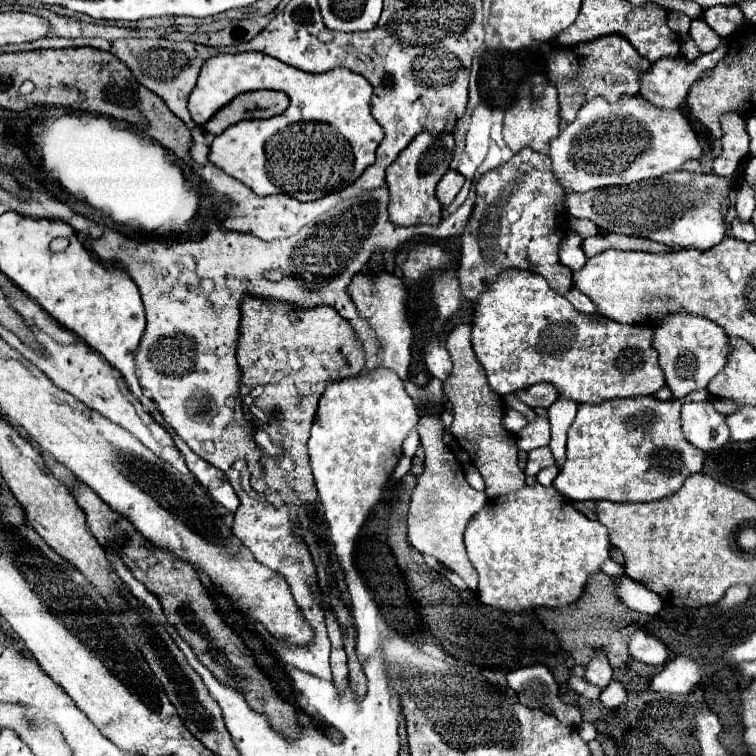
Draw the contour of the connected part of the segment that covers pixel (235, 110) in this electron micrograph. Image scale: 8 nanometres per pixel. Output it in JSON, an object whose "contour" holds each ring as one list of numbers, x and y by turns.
{"contour":[[249,91,237,95,221,107,207,123,205,129,213,135,223,133,227,127,243,119,269,119,281,115,289,105,289,97,281,91]]}

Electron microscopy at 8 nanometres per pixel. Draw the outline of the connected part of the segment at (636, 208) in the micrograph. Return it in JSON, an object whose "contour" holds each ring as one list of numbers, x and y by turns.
{"contour":[[675,171,639,183,591,189,587,193,567,193,563,203,571,217,591,219,599,229,607,233,623,233,637,237,641,235,683,249,707,249,711,245,717,245,727,233,725,217,721,215,719,207,723,191,727,191,727,187,731,189,735,185,735,179,737,173,731,179,727,179,727,183,723,177,715,175]]}

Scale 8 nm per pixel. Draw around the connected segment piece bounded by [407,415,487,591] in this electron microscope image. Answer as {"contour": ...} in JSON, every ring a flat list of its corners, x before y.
{"contour":[[425,415,419,421,419,435,425,449,425,469,417,477,417,485,413,487,411,505,407,513,407,535,409,543,423,555,431,555,441,561,445,567,455,571,469,589,475,591,475,567,471,565,463,533,467,523,485,507,487,495,483,491,475,491,467,481,457,461,455,453,441,441,441,433,445,431,441,419,437,415]]}

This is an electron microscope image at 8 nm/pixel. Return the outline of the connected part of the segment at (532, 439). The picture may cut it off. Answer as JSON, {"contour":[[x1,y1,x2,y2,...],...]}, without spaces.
{"contour":[[541,415,537,417,533,423,527,423,523,431,519,431,517,435,517,447,519,451,533,451,537,447,549,445,549,425,547,425,547,417]]}

